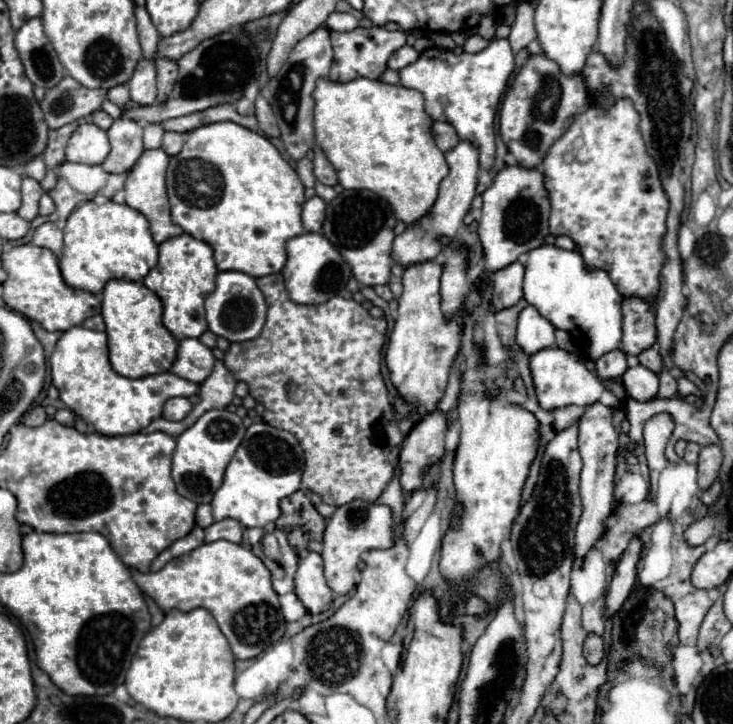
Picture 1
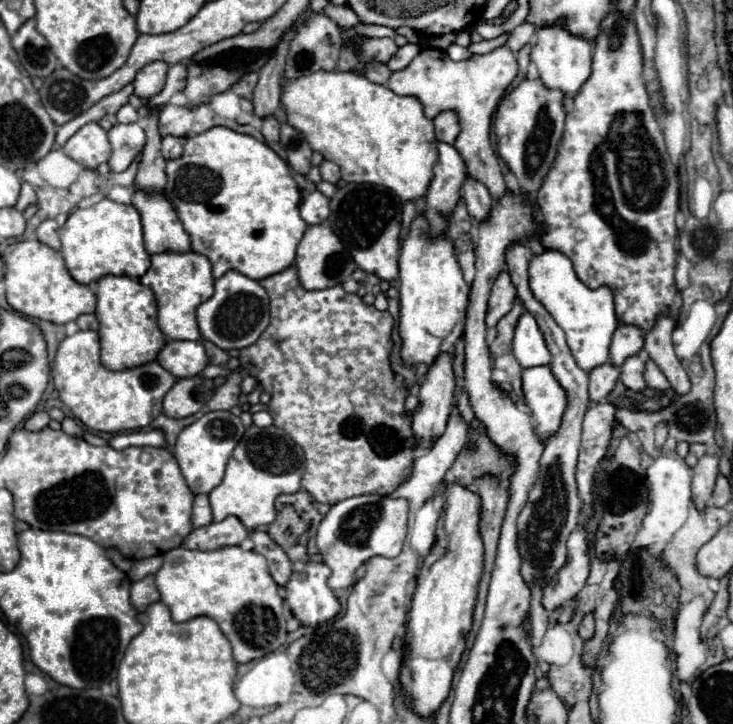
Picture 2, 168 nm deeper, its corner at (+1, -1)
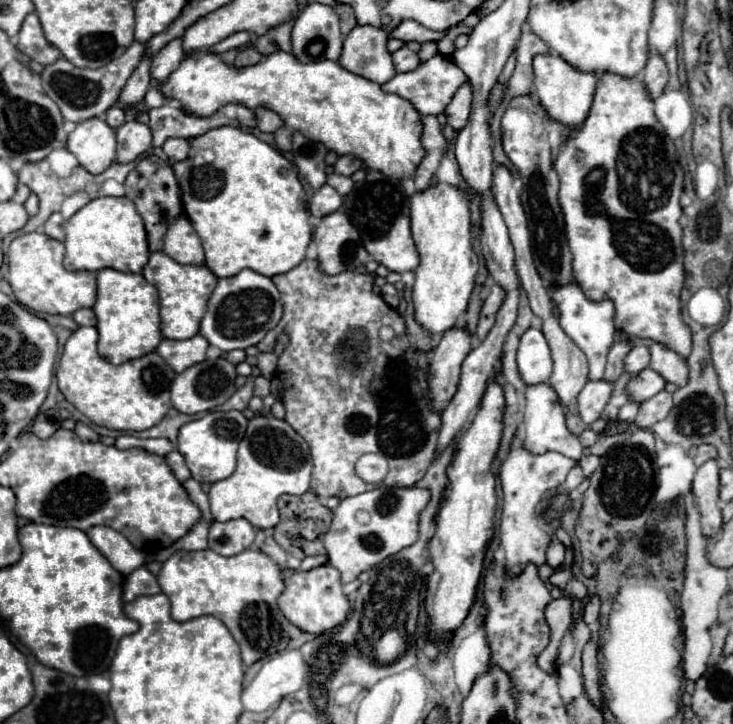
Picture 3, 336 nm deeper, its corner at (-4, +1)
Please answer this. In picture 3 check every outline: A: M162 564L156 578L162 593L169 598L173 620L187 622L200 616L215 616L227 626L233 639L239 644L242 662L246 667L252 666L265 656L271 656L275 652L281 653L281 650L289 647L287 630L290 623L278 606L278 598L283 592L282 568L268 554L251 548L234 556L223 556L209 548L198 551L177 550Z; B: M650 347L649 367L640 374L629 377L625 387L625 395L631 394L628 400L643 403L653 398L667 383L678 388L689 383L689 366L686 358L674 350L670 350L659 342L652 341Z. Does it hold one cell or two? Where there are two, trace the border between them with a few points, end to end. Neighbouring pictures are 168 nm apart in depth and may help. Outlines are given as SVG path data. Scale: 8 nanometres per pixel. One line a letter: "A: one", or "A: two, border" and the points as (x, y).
A: one
B: two, border (648, 368), (652, 367), (668, 382)

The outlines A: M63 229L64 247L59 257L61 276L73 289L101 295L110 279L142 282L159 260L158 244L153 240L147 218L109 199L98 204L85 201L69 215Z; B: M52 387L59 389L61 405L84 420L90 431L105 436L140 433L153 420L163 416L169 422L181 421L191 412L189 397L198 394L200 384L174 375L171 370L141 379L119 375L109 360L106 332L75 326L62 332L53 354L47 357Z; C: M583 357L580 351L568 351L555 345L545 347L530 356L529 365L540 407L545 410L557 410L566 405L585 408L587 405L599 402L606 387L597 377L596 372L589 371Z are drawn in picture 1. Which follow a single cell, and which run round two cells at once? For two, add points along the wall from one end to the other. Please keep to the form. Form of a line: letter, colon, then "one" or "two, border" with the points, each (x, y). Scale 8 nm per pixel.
A: one
B: two, border (188, 398), (182, 395), (171, 397), (162, 406), (162, 415)
C: one

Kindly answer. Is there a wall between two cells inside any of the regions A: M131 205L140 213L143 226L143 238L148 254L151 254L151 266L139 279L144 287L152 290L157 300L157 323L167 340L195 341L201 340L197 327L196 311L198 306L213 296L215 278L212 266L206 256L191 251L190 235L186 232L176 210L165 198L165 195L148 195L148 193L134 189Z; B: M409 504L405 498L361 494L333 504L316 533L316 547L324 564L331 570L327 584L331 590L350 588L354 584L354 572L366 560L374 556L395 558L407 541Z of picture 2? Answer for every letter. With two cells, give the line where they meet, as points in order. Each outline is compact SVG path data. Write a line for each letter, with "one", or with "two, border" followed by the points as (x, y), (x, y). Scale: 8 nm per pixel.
A: two, border (190, 251), (162, 251), (151, 255)
B: one

